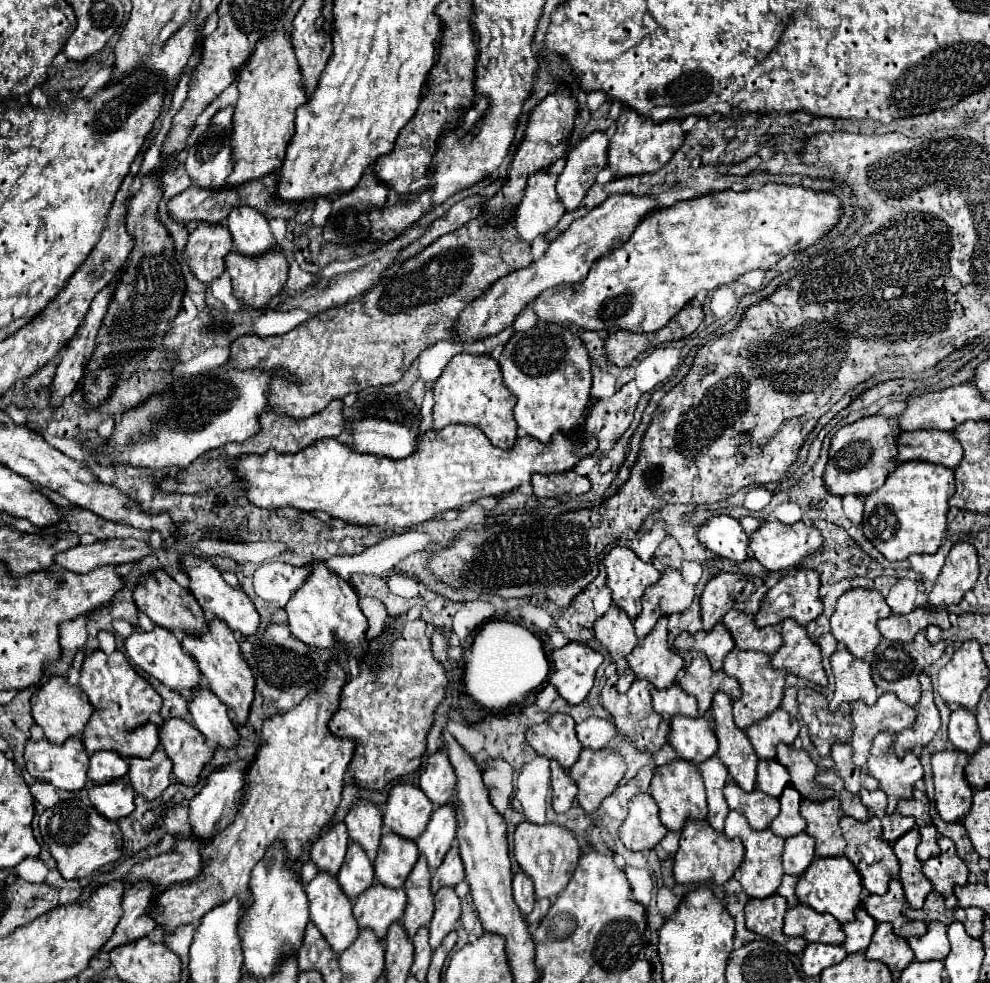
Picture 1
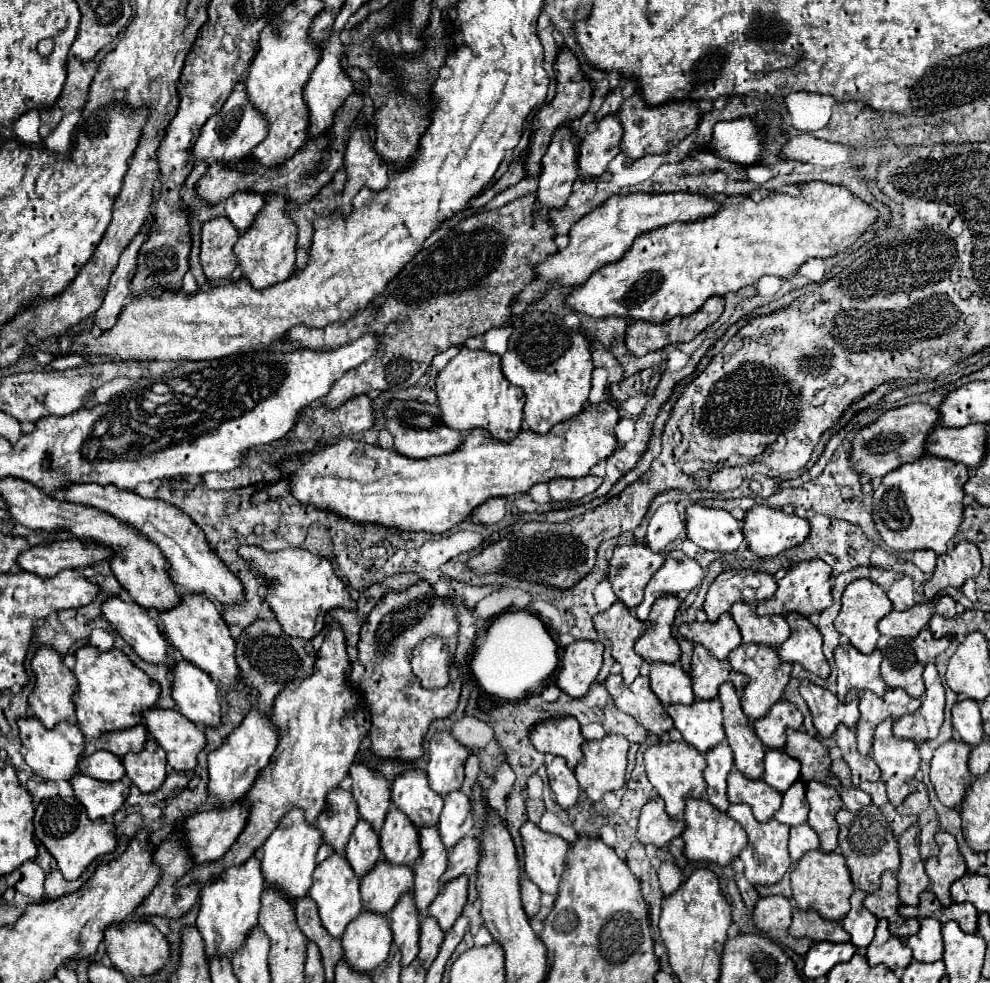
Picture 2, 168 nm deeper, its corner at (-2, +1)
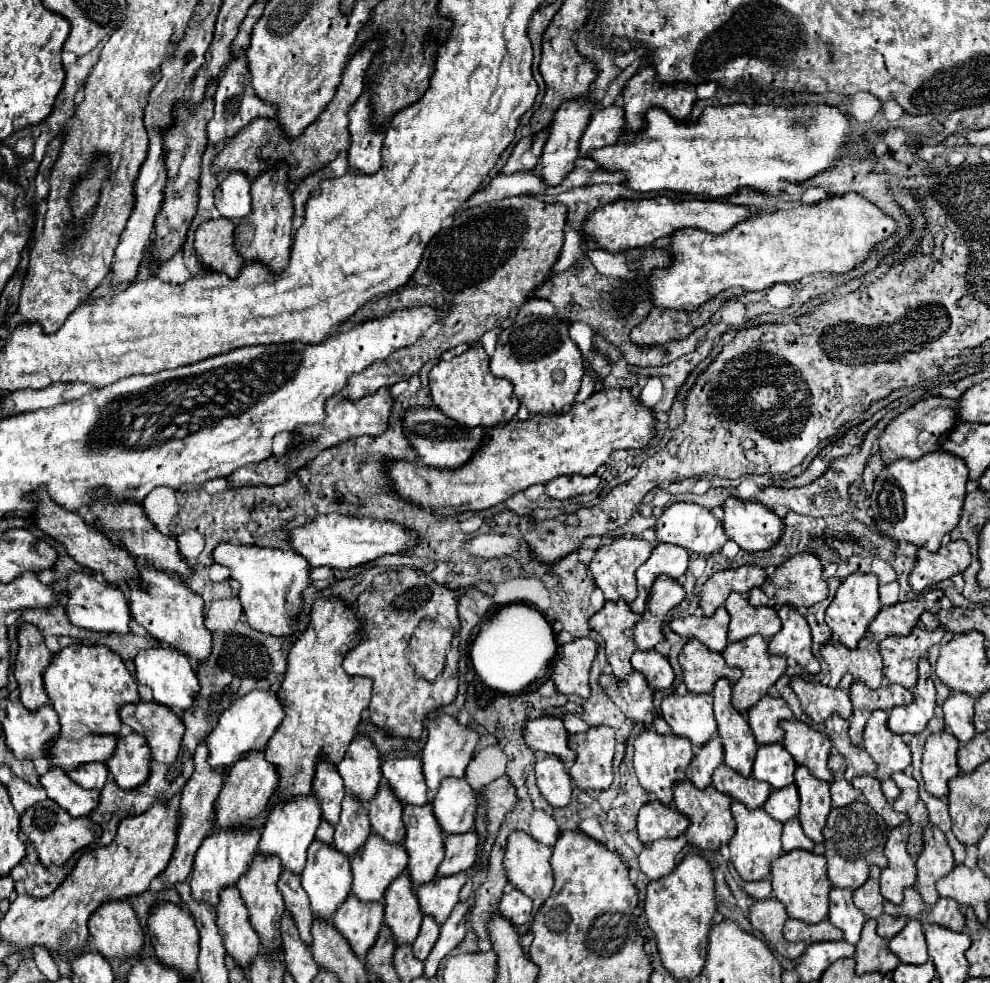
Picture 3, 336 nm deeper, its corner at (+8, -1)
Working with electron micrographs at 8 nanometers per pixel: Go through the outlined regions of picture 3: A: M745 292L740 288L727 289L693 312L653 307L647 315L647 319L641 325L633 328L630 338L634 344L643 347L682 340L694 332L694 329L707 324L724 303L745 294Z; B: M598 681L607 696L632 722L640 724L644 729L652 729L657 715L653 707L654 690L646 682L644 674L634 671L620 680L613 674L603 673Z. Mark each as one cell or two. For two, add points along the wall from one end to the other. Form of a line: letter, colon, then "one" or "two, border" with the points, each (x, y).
A: one
B: one

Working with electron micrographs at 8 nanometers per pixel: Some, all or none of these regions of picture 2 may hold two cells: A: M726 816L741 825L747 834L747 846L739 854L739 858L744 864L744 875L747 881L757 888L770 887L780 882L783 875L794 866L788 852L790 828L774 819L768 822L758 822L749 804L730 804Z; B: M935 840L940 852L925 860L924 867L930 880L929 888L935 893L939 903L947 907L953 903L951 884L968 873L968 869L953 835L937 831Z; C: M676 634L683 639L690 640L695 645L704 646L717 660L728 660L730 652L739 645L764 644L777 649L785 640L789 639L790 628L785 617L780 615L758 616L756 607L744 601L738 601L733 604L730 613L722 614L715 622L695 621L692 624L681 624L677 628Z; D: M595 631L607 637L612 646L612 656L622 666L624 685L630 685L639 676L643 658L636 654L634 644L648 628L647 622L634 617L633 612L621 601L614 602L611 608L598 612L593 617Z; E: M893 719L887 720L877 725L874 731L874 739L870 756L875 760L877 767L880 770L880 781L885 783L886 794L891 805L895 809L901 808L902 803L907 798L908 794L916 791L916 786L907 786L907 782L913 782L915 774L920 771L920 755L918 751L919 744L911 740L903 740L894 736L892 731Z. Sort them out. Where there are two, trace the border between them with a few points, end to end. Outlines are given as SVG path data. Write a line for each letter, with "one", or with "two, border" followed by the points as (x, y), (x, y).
A: one
B: one
C: two, border (730, 612), (732, 619), (738, 627), (741, 644)
D: one
E: one

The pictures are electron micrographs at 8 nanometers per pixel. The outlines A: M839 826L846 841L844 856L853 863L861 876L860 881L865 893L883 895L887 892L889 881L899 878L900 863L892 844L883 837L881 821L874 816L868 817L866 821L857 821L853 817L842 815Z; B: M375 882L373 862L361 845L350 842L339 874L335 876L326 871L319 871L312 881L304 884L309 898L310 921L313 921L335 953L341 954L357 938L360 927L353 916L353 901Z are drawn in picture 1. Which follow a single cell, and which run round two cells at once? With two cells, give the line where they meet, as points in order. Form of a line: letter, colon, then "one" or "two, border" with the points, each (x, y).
A: one
B: two, border (336, 875), (343, 892), (352, 901)

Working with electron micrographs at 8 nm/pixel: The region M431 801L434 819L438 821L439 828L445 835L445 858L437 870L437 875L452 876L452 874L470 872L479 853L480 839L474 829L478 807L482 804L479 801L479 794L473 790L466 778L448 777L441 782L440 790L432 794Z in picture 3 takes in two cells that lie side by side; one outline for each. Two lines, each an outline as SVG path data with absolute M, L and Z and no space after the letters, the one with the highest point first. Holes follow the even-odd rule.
M444 778L431 801L434 819L445 836L469 833L474 829L482 802L466 778Z
M475 829L469 833L445 836L445 858L437 870L437 875L452 876L452 874L470 872L478 857L479 841Z

